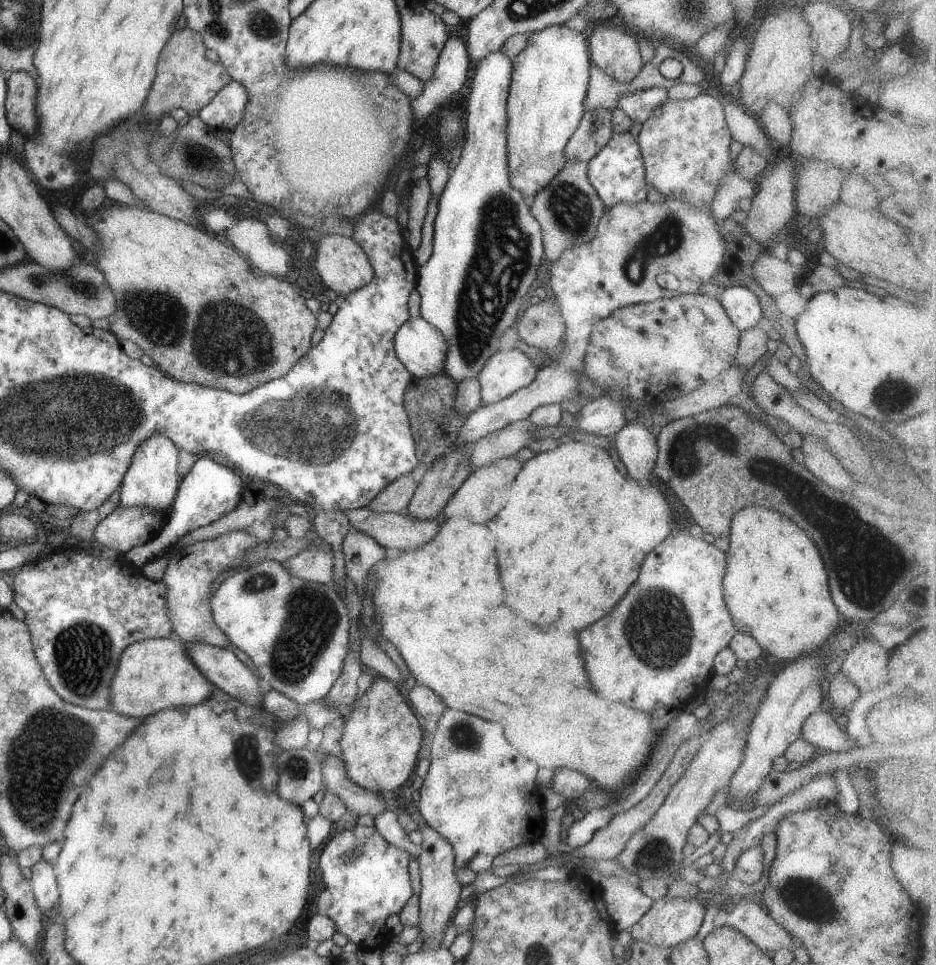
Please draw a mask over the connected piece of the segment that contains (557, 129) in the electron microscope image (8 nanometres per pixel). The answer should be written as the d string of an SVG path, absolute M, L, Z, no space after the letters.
M565 23L532 33L524 51L513 59L512 84L506 102L506 158L510 184L524 200L544 190L564 169L566 144L585 114L590 68L587 41Z

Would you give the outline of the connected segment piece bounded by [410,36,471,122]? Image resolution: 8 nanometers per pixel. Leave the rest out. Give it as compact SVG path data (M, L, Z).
M458 36L448 38L434 74L424 82L422 94L410 100L412 120L428 122L440 108L450 103L452 95L462 89L468 80L468 68L471 65L467 49Z

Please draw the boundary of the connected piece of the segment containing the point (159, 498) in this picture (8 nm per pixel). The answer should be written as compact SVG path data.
M152 434L148 440L144 440L132 458L132 464L120 489L120 508L134 508L144 506L150 512L167 512L175 502L176 494L181 482L178 475L179 449L166 434Z

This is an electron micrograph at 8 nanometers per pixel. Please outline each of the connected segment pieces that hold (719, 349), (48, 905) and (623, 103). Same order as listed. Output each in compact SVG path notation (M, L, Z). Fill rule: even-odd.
M682 294L624 306L591 327L581 376L586 374L594 382L600 380L606 384L601 387L603 390L620 388L631 401L641 400L660 406L668 400L684 398L729 368L735 361L740 336L741 331L730 322L724 306L720 306L718 299L704 294Z
M40 860L32 866L31 870L32 877L29 880L31 890L38 900L39 908L48 913L48 910L59 904L58 898L60 898L53 865L46 860Z
M654 86L654 88L648 88L648 90L620 94L616 106L624 111L633 122L638 122L642 125L642 122L650 116L650 112L656 106L662 106L668 98L666 89Z

